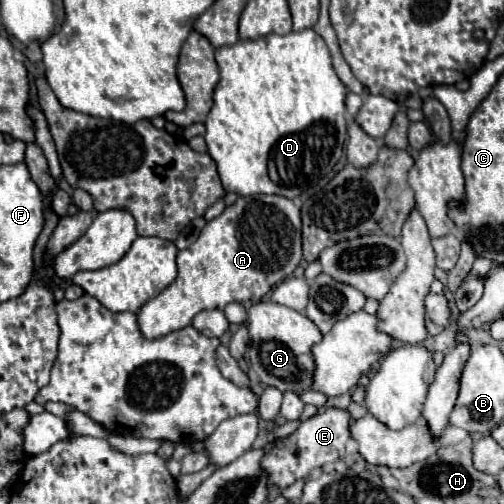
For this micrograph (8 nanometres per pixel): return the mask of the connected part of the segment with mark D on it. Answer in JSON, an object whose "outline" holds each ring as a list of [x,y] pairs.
{"outline":[[[302,29],[300,33],[288,33],[288,35],[276,35],[270,33],[266,37],[258,37],[258,39],[240,39],[234,45],[226,45],[226,47],[218,47],[216,49],[216,63],[220,69],[220,81],[214,89],[214,105],[208,113],[206,119],[206,145],[208,145],[208,153],[210,157],[216,161],[218,165],[218,173],[224,185],[224,191],[234,191],[238,195],[256,195],[256,193],[268,193],[268,195],[282,195],[288,199],[296,199],[302,191],[306,191],[310,185],[318,183],[324,175],[328,175],[332,171],[332,167],[338,163],[340,155],[342,155],[342,147],[346,141],[346,87],[344,83],[338,79],[338,75],[334,73],[332,67],[332,57],[326,49],[326,43],[320,35],[316,35],[312,29]]]}

